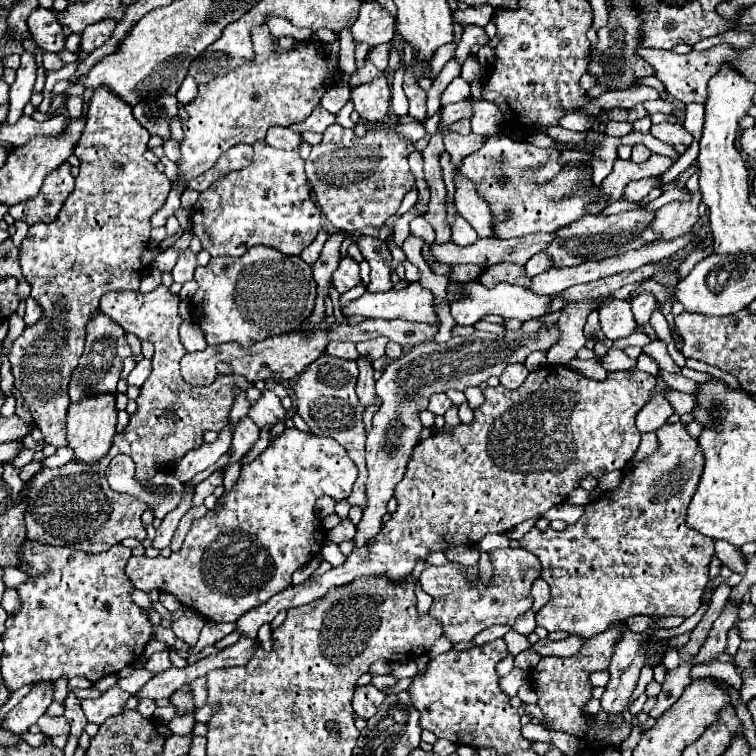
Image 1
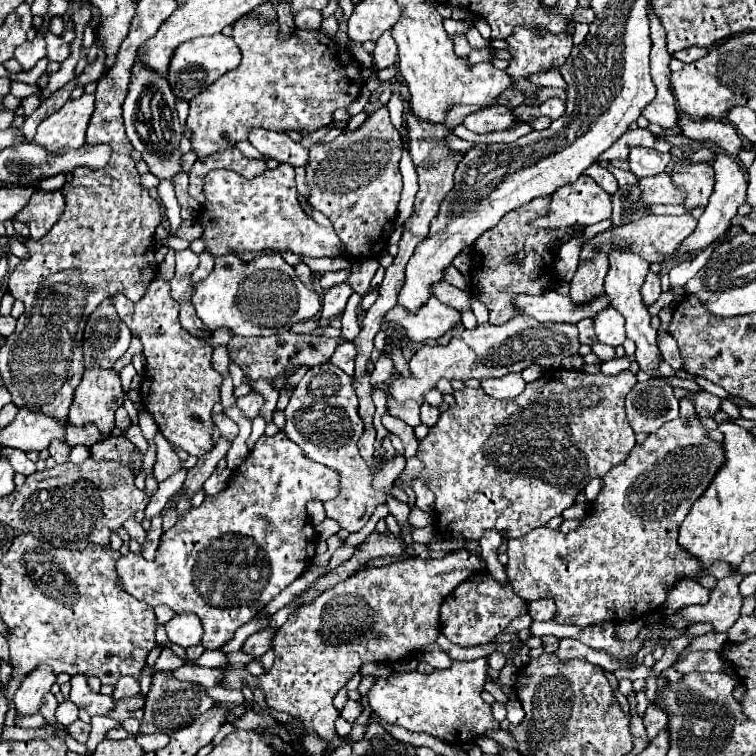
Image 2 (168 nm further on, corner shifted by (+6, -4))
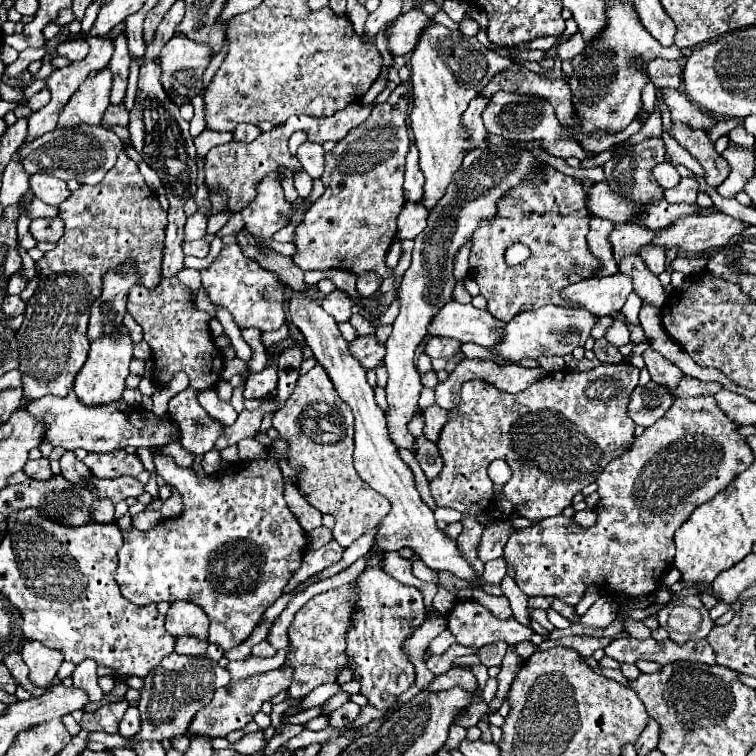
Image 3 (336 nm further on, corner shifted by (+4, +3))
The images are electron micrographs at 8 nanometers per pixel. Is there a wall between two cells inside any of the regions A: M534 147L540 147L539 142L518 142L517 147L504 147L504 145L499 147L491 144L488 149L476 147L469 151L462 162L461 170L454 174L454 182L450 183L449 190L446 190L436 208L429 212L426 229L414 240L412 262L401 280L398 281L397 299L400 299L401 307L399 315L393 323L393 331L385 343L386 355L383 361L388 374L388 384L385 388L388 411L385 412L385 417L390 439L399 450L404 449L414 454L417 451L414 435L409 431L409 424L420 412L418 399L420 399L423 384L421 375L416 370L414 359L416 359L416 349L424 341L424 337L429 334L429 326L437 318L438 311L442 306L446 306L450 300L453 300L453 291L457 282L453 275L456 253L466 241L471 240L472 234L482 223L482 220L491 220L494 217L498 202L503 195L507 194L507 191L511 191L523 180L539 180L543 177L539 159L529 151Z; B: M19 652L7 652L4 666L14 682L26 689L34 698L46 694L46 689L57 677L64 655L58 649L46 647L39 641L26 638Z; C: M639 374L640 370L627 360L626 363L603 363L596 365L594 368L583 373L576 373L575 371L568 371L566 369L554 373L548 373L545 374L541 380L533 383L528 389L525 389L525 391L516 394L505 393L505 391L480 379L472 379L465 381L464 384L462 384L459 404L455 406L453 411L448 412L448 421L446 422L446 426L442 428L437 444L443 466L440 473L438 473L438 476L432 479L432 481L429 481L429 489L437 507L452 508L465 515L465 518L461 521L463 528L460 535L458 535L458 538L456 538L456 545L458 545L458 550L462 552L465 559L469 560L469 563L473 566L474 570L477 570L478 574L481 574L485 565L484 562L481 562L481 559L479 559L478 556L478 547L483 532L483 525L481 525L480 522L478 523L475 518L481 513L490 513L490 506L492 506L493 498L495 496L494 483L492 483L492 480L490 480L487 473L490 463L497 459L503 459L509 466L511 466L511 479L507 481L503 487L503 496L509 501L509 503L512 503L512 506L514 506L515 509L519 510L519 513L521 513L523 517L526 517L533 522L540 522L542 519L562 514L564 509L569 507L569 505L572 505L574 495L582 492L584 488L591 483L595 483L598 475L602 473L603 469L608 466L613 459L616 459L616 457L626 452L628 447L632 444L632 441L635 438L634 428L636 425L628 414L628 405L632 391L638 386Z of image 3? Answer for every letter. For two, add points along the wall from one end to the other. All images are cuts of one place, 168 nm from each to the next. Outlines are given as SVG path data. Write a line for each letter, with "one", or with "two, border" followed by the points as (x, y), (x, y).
A: one
B: two, border (20, 651), (22, 661), (28, 670), (28, 677), (35, 684), (43, 687)
C: one

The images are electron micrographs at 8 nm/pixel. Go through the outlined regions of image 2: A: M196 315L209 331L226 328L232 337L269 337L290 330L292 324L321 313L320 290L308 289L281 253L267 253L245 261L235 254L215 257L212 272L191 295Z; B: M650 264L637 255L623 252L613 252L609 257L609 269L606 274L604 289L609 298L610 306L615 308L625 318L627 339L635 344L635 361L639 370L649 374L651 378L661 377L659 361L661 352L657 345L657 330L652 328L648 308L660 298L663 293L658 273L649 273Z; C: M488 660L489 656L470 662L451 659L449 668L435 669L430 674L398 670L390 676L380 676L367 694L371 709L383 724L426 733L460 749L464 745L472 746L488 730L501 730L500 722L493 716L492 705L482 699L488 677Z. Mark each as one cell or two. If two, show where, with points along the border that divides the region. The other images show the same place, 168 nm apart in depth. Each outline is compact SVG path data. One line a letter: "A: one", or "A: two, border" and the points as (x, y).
A: one
B: two, border (649, 273), (639, 287), (640, 300), (647, 309)
C: one

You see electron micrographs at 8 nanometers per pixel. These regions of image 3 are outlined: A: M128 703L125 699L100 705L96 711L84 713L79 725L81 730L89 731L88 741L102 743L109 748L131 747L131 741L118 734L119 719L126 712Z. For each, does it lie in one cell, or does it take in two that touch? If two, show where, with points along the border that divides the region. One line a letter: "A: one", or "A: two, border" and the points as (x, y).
A: two, border (90, 732), (104, 732), (117, 733)

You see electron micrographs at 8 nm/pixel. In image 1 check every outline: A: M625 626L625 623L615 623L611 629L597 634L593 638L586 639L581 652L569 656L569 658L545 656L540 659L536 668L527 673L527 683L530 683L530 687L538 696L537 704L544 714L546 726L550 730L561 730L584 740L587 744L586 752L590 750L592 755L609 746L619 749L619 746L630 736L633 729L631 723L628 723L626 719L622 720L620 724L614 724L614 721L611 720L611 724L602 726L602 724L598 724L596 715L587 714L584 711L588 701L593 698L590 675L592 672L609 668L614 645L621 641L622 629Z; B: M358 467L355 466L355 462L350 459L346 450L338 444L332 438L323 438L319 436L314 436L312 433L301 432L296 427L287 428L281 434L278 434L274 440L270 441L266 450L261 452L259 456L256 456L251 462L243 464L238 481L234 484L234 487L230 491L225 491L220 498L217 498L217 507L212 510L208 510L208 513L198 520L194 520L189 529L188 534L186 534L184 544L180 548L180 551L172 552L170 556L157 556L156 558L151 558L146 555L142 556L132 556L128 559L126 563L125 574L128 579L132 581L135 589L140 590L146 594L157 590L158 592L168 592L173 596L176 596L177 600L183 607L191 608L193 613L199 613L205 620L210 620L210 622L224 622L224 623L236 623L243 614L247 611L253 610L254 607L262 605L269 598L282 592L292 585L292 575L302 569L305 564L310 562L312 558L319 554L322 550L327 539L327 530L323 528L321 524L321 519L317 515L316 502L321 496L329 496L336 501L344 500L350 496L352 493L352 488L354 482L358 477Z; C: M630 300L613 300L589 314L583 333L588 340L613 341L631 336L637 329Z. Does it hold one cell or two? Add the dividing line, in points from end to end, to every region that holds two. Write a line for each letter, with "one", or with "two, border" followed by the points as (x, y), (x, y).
A: one
B: one
C: two, border (599, 309), (598, 322), (601, 332), (606, 338)

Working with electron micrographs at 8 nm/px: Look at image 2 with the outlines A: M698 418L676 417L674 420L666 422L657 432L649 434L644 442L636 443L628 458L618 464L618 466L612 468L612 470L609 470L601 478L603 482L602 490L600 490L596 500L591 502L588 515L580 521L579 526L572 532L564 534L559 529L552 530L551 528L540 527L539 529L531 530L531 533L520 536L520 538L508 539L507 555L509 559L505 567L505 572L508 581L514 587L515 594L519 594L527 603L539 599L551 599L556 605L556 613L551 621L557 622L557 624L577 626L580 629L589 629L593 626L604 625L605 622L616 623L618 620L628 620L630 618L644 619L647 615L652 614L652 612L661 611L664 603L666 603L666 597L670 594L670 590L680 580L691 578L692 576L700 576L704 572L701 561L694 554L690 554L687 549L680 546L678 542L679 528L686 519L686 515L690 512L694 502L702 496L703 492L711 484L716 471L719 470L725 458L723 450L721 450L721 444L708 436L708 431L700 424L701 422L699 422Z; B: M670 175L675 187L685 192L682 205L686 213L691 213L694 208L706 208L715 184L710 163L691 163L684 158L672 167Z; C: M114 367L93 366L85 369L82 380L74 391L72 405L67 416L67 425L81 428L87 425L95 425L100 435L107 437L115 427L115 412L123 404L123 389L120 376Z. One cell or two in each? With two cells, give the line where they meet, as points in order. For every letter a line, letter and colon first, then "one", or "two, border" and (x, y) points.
A: one
B: one
C: one

